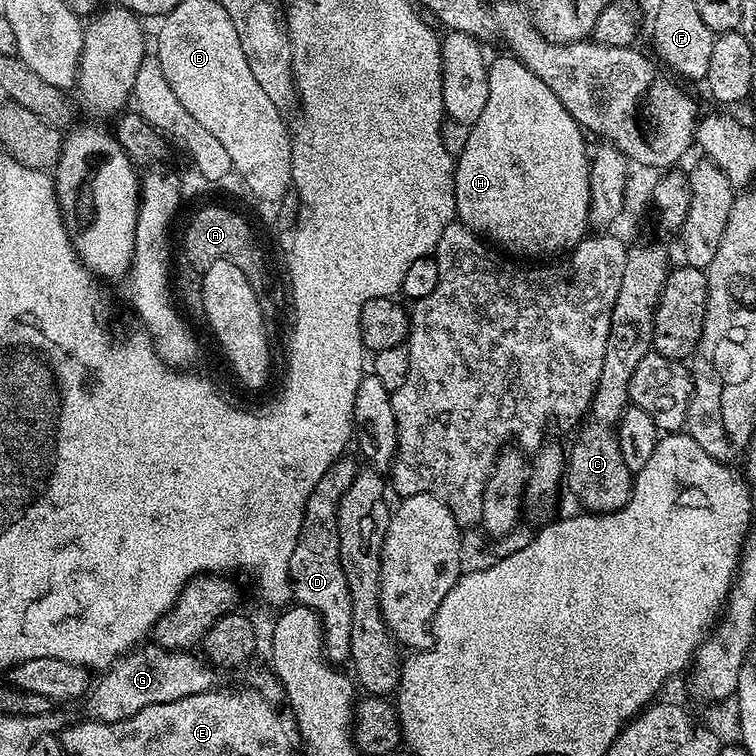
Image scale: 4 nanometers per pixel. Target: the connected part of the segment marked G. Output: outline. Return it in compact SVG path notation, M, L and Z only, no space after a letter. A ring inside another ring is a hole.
M141 643L139 646L125 652L101 675L105 676L97 684L95 681L91 685L86 696L86 701L88 700L87 715L91 719L101 720L107 724L118 722L130 718L130 714L138 714L138 710L142 710L146 706L158 706L162 702L178 702L178 698L186 698L190 694L210 692L217 687L215 676L217 673L214 671L213 665L209 664L207 660L188 650L169 650L161 648L159 643L148 643Z

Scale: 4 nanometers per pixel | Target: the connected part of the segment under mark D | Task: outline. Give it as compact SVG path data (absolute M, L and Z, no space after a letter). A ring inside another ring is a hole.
M339 456L330 470L326 470L326 474L318 478L318 486L314 486L310 498L304 504L302 530L288 563L291 599L320 616L320 624L324 628L324 651L329 662L337 666L343 665L343 660L345 663L350 657L350 590L346 586L346 574L342 574L336 525L338 502L350 488L350 482L354 482L358 471L358 465L350 456Z

